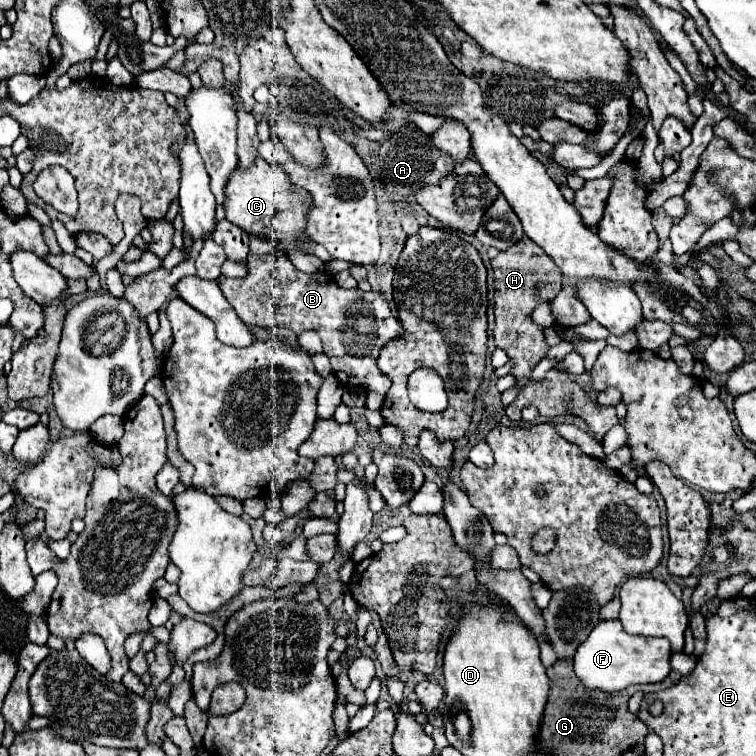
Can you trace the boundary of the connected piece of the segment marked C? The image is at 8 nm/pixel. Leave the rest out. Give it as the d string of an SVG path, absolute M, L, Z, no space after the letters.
M258 156L250 168L236 168L234 176L226 182L226 200L224 200L224 210L226 210L226 220L232 224L240 226L248 234L256 236L266 236L266 238L276 238L284 246L298 246L298 236L306 236L302 230L306 226L306 212L310 210L312 202L306 190L296 188L288 174L280 166L274 166L266 162L266 158Z

